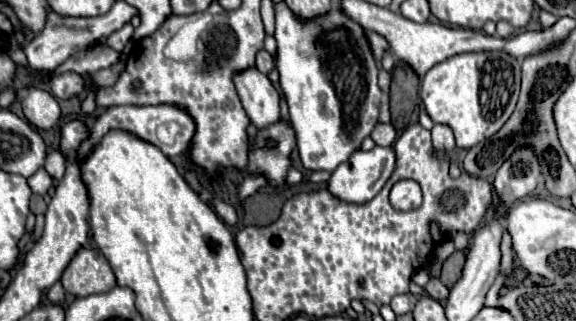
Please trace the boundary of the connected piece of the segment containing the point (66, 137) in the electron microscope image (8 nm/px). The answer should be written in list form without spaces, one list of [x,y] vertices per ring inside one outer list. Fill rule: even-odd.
[[[70,121],[62,127],[62,151],[68,159],[72,159],[80,147],[80,143],[88,137],[88,129],[80,121]]]

